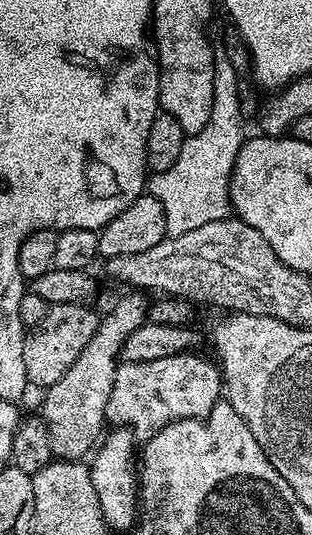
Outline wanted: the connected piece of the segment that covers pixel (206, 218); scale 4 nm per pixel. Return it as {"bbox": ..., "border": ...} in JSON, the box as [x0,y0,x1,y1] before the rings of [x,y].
{"bbox":[148,44,244,238],"border":[[[222,44],[214,48],[214,75],[210,80],[210,115],[208,122],[187,137],[184,148],[180,148],[180,156],[168,172],[154,174],[148,182],[148,193],[160,200],[164,207],[164,224],[166,236],[175,238],[184,236],[184,232],[192,232],[192,228],[201,228],[204,224],[212,224],[212,220],[224,220],[231,217],[232,207],[230,195],[232,187],[230,177],[234,171],[234,161],[241,153],[244,133],[242,134],[242,90],[238,87],[240,77],[235,68],[228,62],[227,53]]]}

